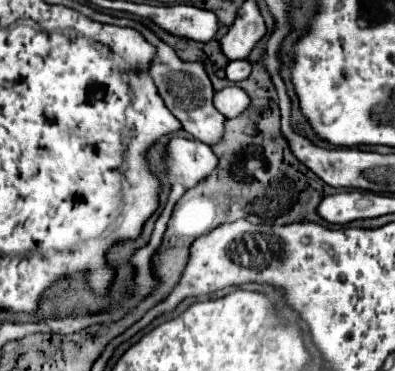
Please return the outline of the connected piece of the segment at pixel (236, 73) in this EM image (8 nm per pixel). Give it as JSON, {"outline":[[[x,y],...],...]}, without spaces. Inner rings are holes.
{"outline":[[[234,60],[226,68],[226,78],[232,82],[240,82],[240,80],[246,80],[250,72],[252,72],[252,64],[248,60]]]}

